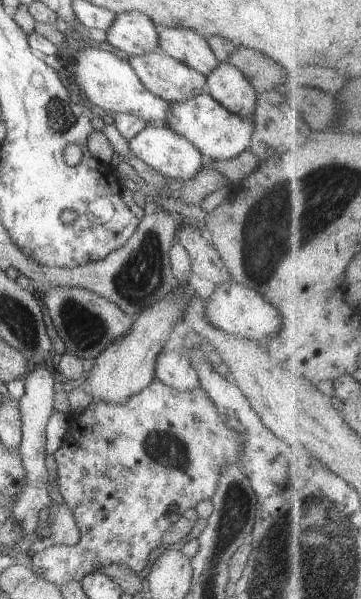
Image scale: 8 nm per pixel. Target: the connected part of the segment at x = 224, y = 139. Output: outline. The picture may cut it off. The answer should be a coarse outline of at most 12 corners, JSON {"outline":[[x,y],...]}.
{"outline":[[205,92],[172,103],[166,122],[216,163],[239,156],[251,117]]}

